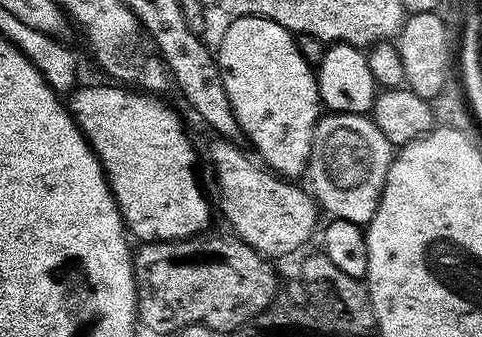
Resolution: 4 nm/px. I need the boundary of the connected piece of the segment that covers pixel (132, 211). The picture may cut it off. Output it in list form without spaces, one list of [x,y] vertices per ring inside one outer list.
[[[105,83],[106,85],[86,85],[74,90],[68,97],[68,108],[78,125],[78,129],[86,137],[87,143],[97,155],[99,163],[102,165],[102,172],[106,175],[106,182],[110,184],[110,194],[114,196],[114,202],[118,205],[118,210],[131,238],[139,237],[139,242],[148,241],[185,241],[188,237],[197,237],[205,234],[210,225],[210,201],[202,194],[202,185],[198,182],[198,177],[194,174],[194,168],[198,165],[198,153],[194,150],[194,141],[186,134],[186,125],[182,122],[182,117],[170,105],[165,105],[162,99],[151,95],[145,91],[135,91],[130,87],[123,87],[118,83]]]

